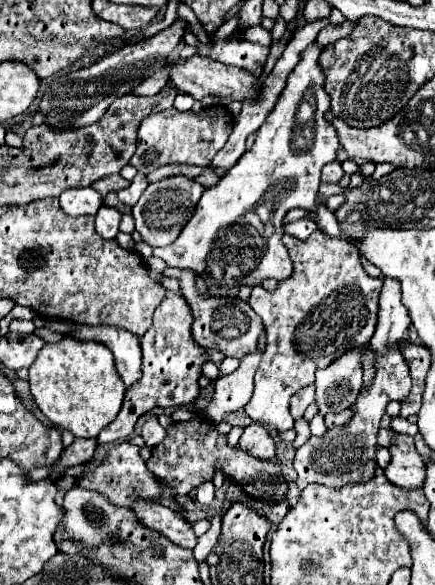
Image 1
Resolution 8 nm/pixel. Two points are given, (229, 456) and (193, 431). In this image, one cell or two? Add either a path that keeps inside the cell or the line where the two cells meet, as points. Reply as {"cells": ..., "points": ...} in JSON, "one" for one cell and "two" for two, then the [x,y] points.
{"cells":"one","points":[[200,445]]}

